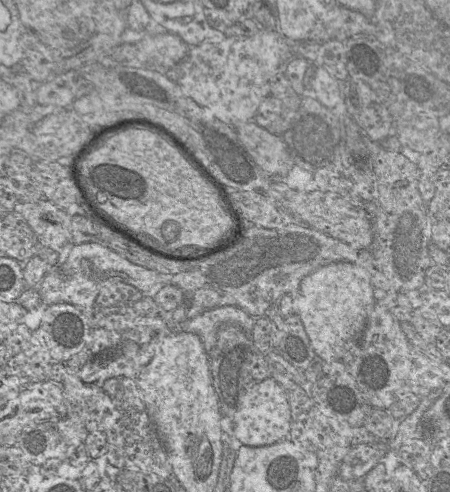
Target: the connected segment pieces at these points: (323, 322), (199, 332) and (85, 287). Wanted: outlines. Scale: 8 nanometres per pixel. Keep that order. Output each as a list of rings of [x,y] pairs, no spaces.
[[[344,261],[334,262],[321,266],[309,275],[305,276],[301,280],[299,287],[295,292],[288,294],[293,294],[293,313],[297,314],[300,317],[314,352],[316,353],[317,357],[319,357],[322,361],[325,362],[333,362],[335,360],[342,359],[349,352],[349,350],[357,343],[357,341],[362,337],[365,331],[369,316],[371,314],[371,310],[373,309],[375,304],[374,288],[371,285],[370,276],[367,270],[359,265]]]
[[[221,306],[221,307],[216,307],[210,310],[206,310],[203,313],[188,319],[179,326],[176,327],[175,332],[188,332],[188,333],[194,333],[199,338],[202,340],[204,348],[207,352],[210,351],[217,340],[217,330],[218,328],[223,325],[223,324],[234,324],[239,326],[241,329],[243,329],[246,333],[251,334],[254,324],[255,324],[255,319],[248,313],[246,313],[244,310],[237,306]]]
[[[81,243],[71,247],[70,254],[64,263],[49,267],[37,289],[42,305],[73,304],[88,317],[88,323],[92,328],[93,305],[99,292],[105,285],[118,282],[129,284],[143,293],[155,284],[161,283],[161,273],[134,264],[99,243]]]

